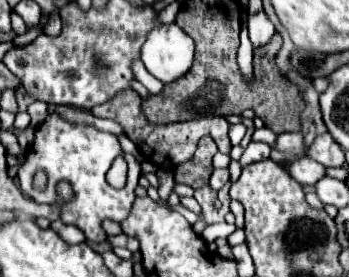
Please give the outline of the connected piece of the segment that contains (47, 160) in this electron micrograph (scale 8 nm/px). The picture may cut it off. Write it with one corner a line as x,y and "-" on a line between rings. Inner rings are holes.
50,113
44,119
44,123
36,127
36,137
34,137
34,143
28,147
26,163
18,171
22,191
28,193
36,203
46,203
46,205
58,203
56,185
60,181
66,181
72,185
74,195
72,195
72,199
68,199
60,205
60,219
64,223
80,227
84,231
88,243
104,243
108,239
108,235
102,227
104,219
118,221
118,223
122,223
122,219
126,219
126,215
130,213
130,207
136,199
134,187
138,185
138,177
140,177
140,163
136,161
134,155
122,151
116,135
104,133
104,131
98,131
98,129
86,127
86,125
72,125
72,123
64,121
62,117
58,117
56,113
-
120,155
128,163
128,183
124,189
114,189
106,183
106,173
112,167
114,159
-
38,169
44,169
48,175
46,191
36,191
32,187
32,175

